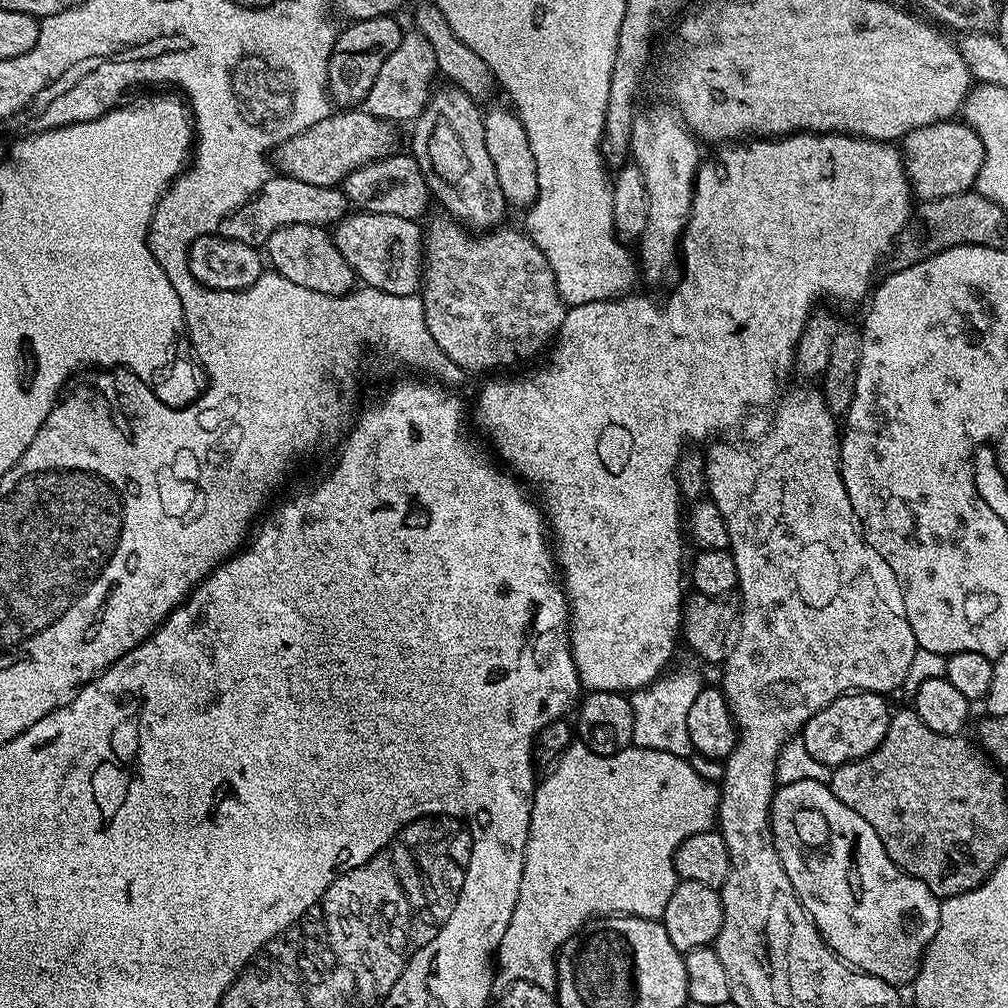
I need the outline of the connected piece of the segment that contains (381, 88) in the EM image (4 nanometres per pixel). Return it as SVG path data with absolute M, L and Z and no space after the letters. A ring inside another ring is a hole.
M409 31L402 38L398 50L386 58L382 70L378 70L378 78L374 78L374 86L370 86L370 94L366 101L366 110L380 120L397 122L396 120L415 121L416 117L428 105L428 97L434 91L432 79L437 79L438 69L434 50L430 42L418 31Z

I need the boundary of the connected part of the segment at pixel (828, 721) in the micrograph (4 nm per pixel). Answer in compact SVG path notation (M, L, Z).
M859 691L847 693L830 702L804 724L802 739L806 750L810 750L818 762L827 764L831 769L870 754L879 746L882 738L886 738L890 707L884 700L887 699L879 692Z

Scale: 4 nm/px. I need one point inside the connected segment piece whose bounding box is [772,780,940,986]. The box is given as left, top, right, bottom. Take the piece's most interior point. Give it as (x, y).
(879, 920)

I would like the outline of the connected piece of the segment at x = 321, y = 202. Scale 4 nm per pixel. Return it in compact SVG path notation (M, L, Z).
M283 174L273 175L251 198L237 203L233 208L236 209L221 218L219 235L227 240L249 244L254 249L267 245L270 234L279 228L295 224L332 226L350 212L348 199L339 187L310 186L310 182L298 182Z

